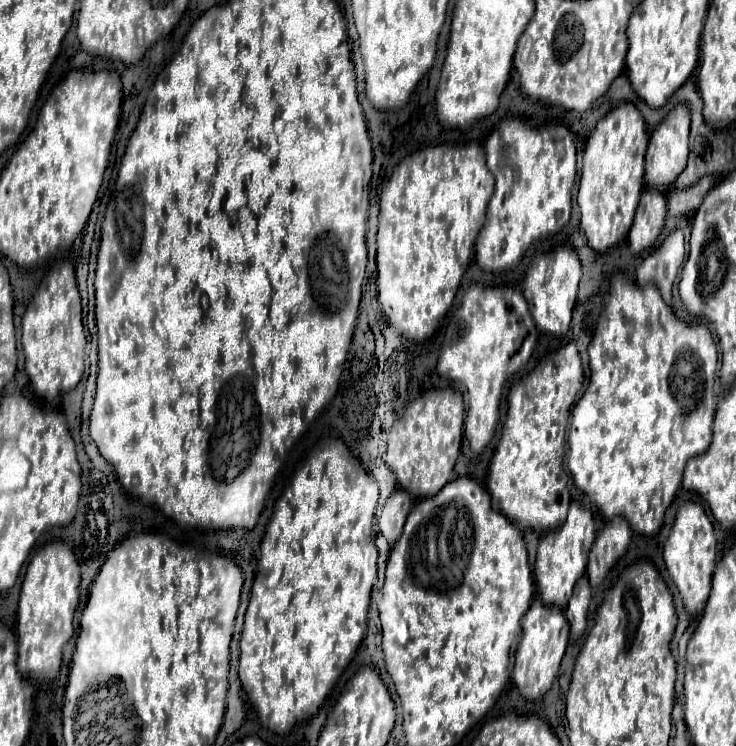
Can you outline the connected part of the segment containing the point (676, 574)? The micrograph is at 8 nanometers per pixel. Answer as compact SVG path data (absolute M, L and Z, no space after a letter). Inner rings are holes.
M689 501L679 507L679 513L663 547L663 559L673 583L679 589L687 615L689 617L701 615L711 593L711 577L717 563L717 539L709 517L699 503Z

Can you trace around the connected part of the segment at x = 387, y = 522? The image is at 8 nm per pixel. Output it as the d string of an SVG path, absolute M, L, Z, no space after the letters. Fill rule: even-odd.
M397 489L385 503L381 517L379 517L379 529L385 535L385 539L389 541L389 545L395 545L397 539L401 537L403 525L405 525L405 519L409 515L411 507L413 507L413 499L407 497L407 493L403 493L403 489Z

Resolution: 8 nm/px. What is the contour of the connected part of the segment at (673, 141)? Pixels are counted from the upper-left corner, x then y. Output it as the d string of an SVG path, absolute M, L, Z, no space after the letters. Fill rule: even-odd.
M677 105L665 119L659 129L653 131L649 139L649 149L645 157L645 183L657 191L669 189L677 177L683 173L689 157L689 113L683 105Z

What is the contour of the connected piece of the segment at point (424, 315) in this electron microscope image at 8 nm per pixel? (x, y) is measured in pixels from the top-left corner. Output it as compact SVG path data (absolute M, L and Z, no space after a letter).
M477 145L427 147L406 156L394 169L391 181L381 193L377 231L377 291L389 323L407 339L425 343L431 339L453 305L461 277L473 258L473 243L487 217L487 205L495 179L485 165L485 151Z

